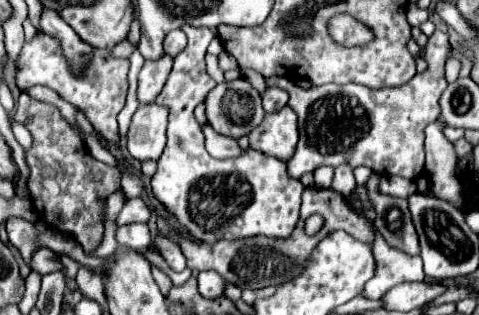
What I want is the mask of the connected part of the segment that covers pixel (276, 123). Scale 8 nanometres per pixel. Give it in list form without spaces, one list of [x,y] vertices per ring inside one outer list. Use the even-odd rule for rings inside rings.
[[[283,107],[275,113],[267,113],[259,129],[249,133],[249,147],[281,161],[289,161],[295,153],[297,139],[299,131],[295,111],[291,107]]]

